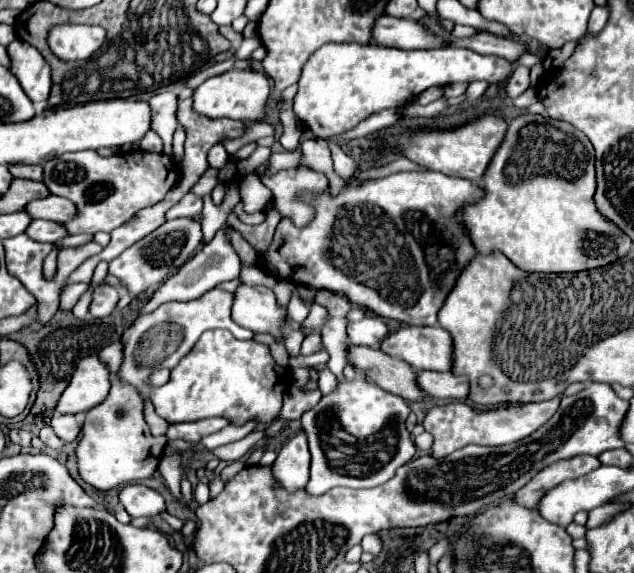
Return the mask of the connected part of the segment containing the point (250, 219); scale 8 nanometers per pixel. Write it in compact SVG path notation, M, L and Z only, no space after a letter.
M241 201L235 205L233 213L235 213L235 215L239 217L239 221L241 221L241 223L245 223L245 225L261 225L261 223L265 221L265 213L263 213L263 211L247 213L247 211L243 209L243 203L241 203Z

